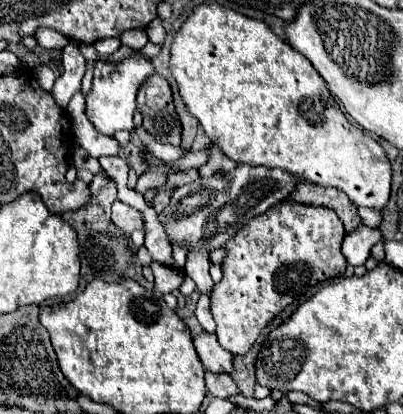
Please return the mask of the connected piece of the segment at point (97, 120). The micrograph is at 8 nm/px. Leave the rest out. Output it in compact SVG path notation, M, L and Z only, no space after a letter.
M131 55L117 65L107 63L103 59L97 61L95 73L93 73L93 87L85 97L85 115L89 117L89 121L95 125L95 129L99 133L115 135L121 129L131 131L135 127L133 125L135 95L137 95L137 89L141 87L141 83L145 81L145 77L149 77L149 75L153 75L153 65L149 63L149 59L145 59L141 55Z

